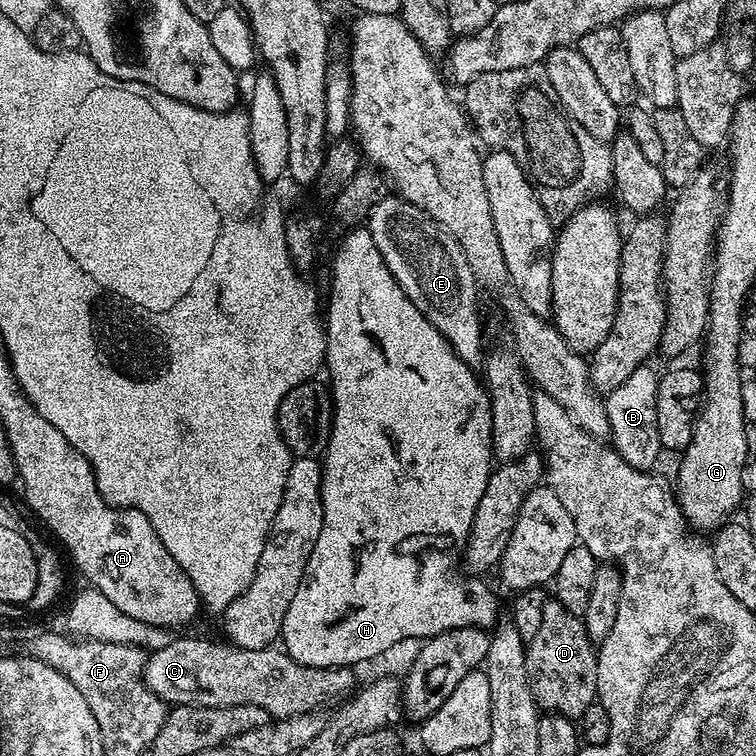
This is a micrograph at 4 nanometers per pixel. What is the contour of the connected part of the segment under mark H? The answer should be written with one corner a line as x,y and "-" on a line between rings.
361,226
353,228
343,233
344,241
336,248
336,257
332,260
332,293
328,296
328,304
326,300
326,335
328,338
328,351
326,353
326,373
327,379
330,381
330,391
332,393
332,433
330,434
330,442
328,449
322,457
322,486
320,487
320,497
322,498
322,514
324,521
322,522
322,534
318,538
318,542
314,546
314,550
310,550
310,558
306,562
306,570
304,571
304,583
301,584
298,594
294,594
294,602
290,602
290,610
286,610
286,618
282,622
282,630
279,639
282,641
283,651
287,652
290,658
294,658
294,662
298,662
302,666
310,666
311,668
346,668
349,666
357,666
356,664
364,664
367,660
372,660
375,656
380,656
383,652
391,650
395,644
400,644
403,640
416,640
415,642
423,642
429,636
437,636
451,628
482,628
485,630
495,629
498,623
500,608
496,604
488,604
488,588
483,584
483,579
468,578
472,580
463,580
460,576
452,576
456,564
458,568
457,557
461,555
461,544
467,541
472,535
472,523
474,522
474,514
478,510
478,502
482,502
482,494
486,490
486,482
488,481
489,469
484,468
484,460
491,461
492,454
492,407
488,401
488,389
484,387
481,377
474,373
473,365
465,362
462,358
458,358
458,354
450,346
450,342
442,335
435,326
430,323
422,314
422,310
418,310
418,306
414,306
414,302
410,302
410,298
402,290
402,286
398,286
398,282
394,278
394,274
390,274
390,270
386,266
386,262
382,258
382,254
378,254
378,246
374,246
374,238
368,233
367,227

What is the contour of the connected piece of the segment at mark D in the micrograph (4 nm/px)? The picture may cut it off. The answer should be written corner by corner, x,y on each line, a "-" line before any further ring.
550,598
542,610
541,628
527,641
527,678
538,708
578,720
597,701
597,649
586,634
583,619

